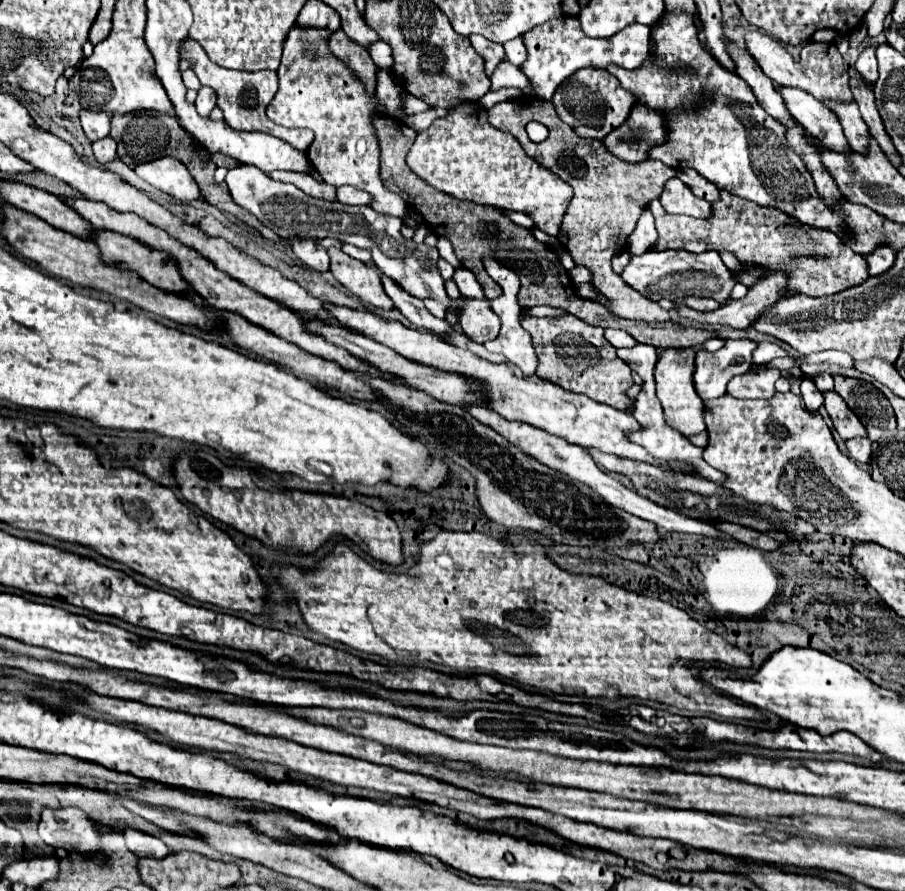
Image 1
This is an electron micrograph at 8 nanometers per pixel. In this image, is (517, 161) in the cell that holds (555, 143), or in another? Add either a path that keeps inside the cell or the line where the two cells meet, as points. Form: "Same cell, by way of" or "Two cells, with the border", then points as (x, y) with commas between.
Two cells, with the border (496, 128), (514, 136), (530, 158), (536, 159), (542, 168), (553, 172), (558, 178), (566, 182)

